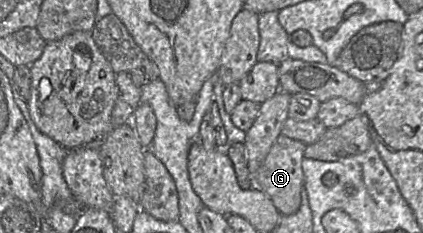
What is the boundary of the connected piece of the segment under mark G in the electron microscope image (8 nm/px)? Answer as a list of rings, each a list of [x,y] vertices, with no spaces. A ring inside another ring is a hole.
[[[279,135],[256,173],[256,186],[272,200],[282,215],[294,214],[301,206],[302,190],[304,189],[302,161],[306,146],[301,141]]]

